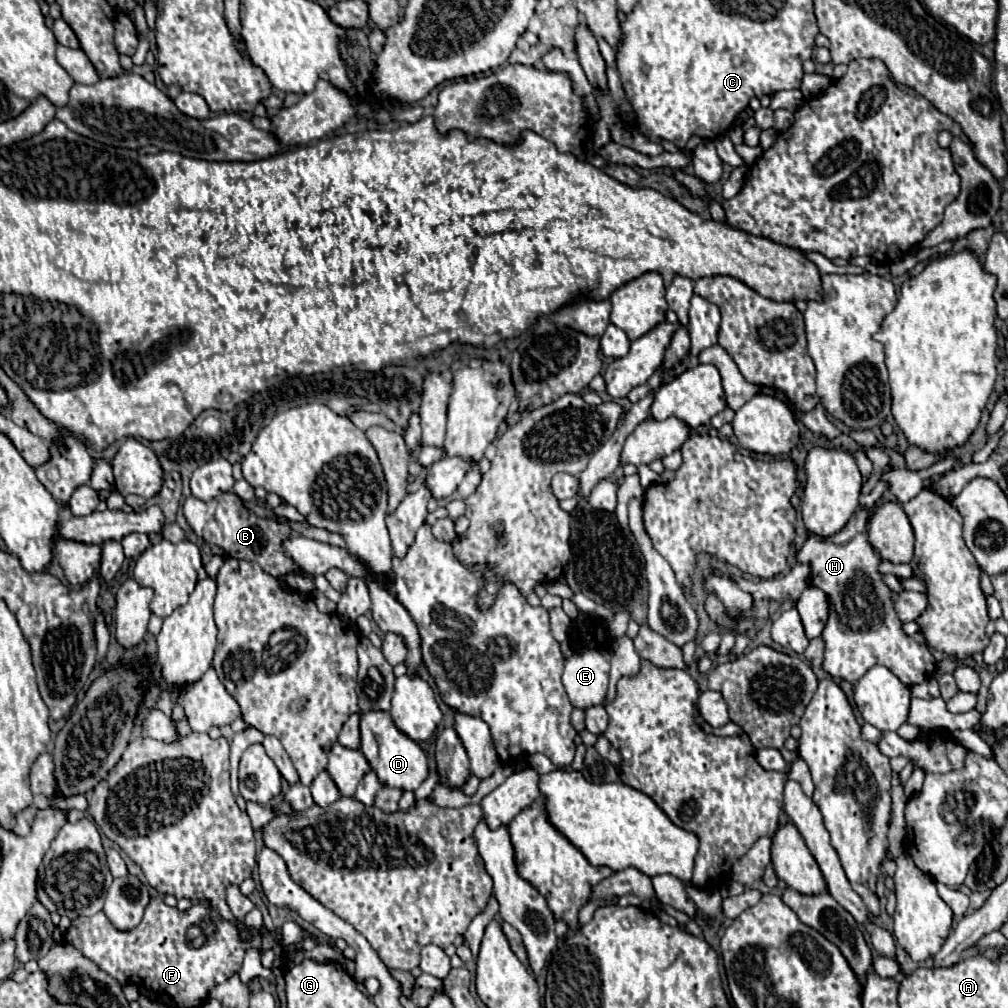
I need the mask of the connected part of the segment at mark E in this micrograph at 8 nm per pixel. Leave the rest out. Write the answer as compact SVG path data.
M600 650L574 652L562 672L562 684L572 706L584 710L602 704L608 692L608 672L610 662Z

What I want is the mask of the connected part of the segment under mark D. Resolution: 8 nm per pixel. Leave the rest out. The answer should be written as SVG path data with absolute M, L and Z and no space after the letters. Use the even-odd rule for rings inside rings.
M366 712L366 716L362 716L360 720L360 734L362 734L360 750L384 786L414 792L428 778L428 762L424 750L420 748L418 742L410 740L394 726L388 712Z

